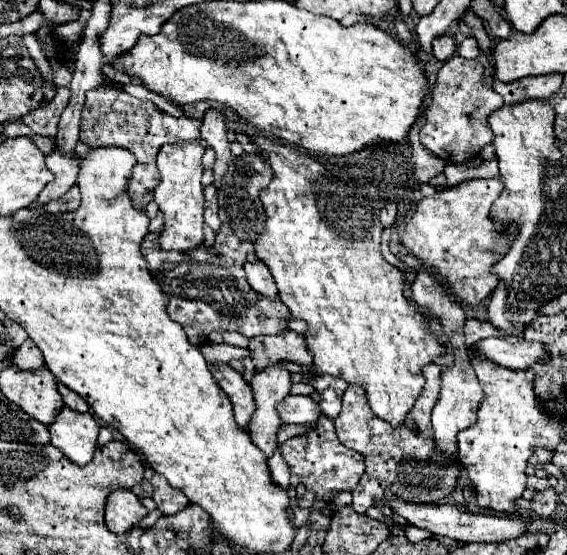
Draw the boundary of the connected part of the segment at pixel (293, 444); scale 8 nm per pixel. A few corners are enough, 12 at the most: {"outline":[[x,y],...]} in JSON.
{"outline":[[334,420],[289,439],[291,474],[316,493],[316,515],[332,491],[354,491],[362,456],[335,439]]}

